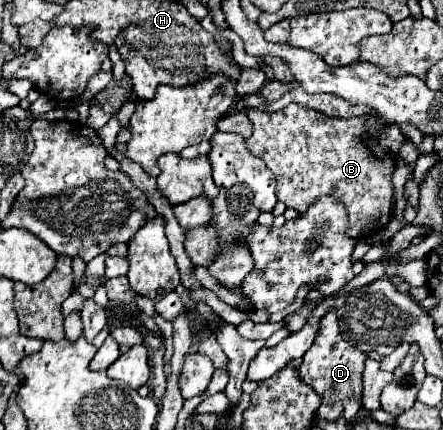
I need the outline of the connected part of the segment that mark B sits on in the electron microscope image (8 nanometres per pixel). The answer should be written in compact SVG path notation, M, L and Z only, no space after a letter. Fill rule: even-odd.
M290 104L284 110L278 112L266 112L260 108L250 108L248 112L250 122L254 124L252 136L246 140L248 150L258 156L266 168L276 178L276 196L286 204L286 208L292 208L300 214L304 214L322 194L334 196L338 202L346 206L348 212L348 234L354 240L366 240L380 232L380 228L386 228L386 224L392 220L392 172L394 172L394 160L392 156L378 144L378 134L386 126L384 120L378 116L378 112L370 112L366 116L352 116L352 118L328 118L318 110L306 108L302 104ZM368 116L376 118L378 130L370 130L366 126Z

